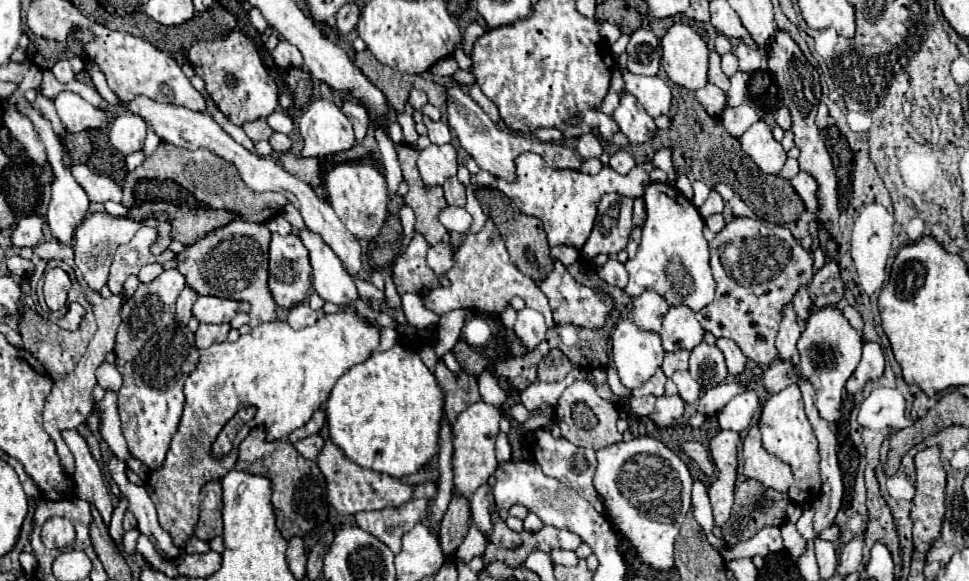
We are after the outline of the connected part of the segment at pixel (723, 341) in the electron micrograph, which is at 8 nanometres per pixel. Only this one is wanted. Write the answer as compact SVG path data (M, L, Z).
M720 337L720 339L716 341L716 345L718 345L718 349L724 353L724 357L726 357L728 371L730 371L732 375L744 373L748 359L746 359L744 353L740 351L740 347L738 347L732 339L726 339L726 337Z

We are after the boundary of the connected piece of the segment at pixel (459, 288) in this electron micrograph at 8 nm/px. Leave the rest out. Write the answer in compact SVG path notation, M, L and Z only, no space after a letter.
M486 221L486 225L482 227L482 231L468 235L462 243L462 247L458 249L458 255L454 267L446 273L450 287L440 287L436 291L430 291L428 297L424 297L424 305L434 311L436 315L444 315L452 309L460 309L460 307L468 307L468 309L478 309L480 313L500 313L514 295L522 297L526 301L526 307L532 307L536 311L540 311L546 317L546 325L554 327L554 319L552 319L552 311L548 305L548 299L544 297L544 293L538 289L536 281L524 273L520 273L516 269L516 265L510 261L508 251L504 247L504 241L494 225L494 221Z

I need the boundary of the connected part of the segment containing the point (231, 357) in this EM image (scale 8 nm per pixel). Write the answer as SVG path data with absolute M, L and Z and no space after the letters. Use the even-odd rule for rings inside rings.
M342 305L336 313L332 315L320 315L314 325L302 327L302 329L292 329L286 321L272 321L272 323L262 323L254 327L248 335L240 335L236 343L224 341L216 343L208 349L200 351L200 363L198 367L190 373L190 377L184 383L184 395L186 395L186 407L184 415L180 421L180 427L172 439L170 451L166 455L166 461L160 469L156 469L150 479L148 479L148 495L156 505L158 511L158 521L164 531L168 531L178 547L184 547L184 541L194 533L194 527L198 523L198 495L204 483L222 479L230 469L236 465L236 449L240 441L250 433L250 429L258 425L266 425L268 429L268 439L284 439L288 437L294 429L304 427L310 417L314 415L316 409L326 403L334 383L352 367L362 361L366 361L376 347L380 345L380 331L374 321L368 317L360 317L354 305ZM242 405L256 405L256 415L250 423L246 423L236 439L232 451L224 457L224 463L214 461L210 457L210 445L214 443L216 435L222 431L222 427L234 417L234 413Z

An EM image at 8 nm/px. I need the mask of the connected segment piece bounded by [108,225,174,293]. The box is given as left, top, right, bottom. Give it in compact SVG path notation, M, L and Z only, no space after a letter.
M142 225L138 229L138 233L132 237L130 243L126 245L120 245L116 249L116 255L114 255L114 261L112 261L112 267L110 267L110 277L108 277L108 287L112 293L118 293L122 291L122 285L124 281L130 277L130 275L138 275L138 271L148 265L148 263L154 263L154 261L160 261L164 263L164 259L172 259L174 253L172 251L166 251L166 255L160 255L160 257L154 257L150 253L150 247L158 241L158 227L152 227L152 225Z

